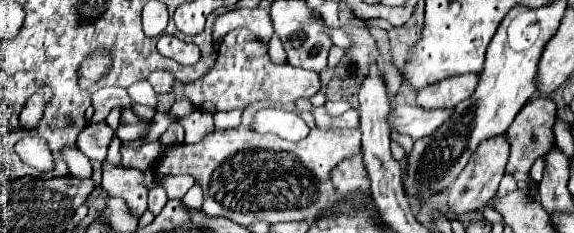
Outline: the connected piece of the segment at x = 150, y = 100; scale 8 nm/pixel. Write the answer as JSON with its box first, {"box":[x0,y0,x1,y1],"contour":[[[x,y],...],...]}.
{"box":[128,81,156,107],"contour":[[[136,81],[134,85],[128,87],[128,95],[134,103],[142,103],[142,105],[152,105],[156,107],[156,93],[152,91],[148,81]]]}

